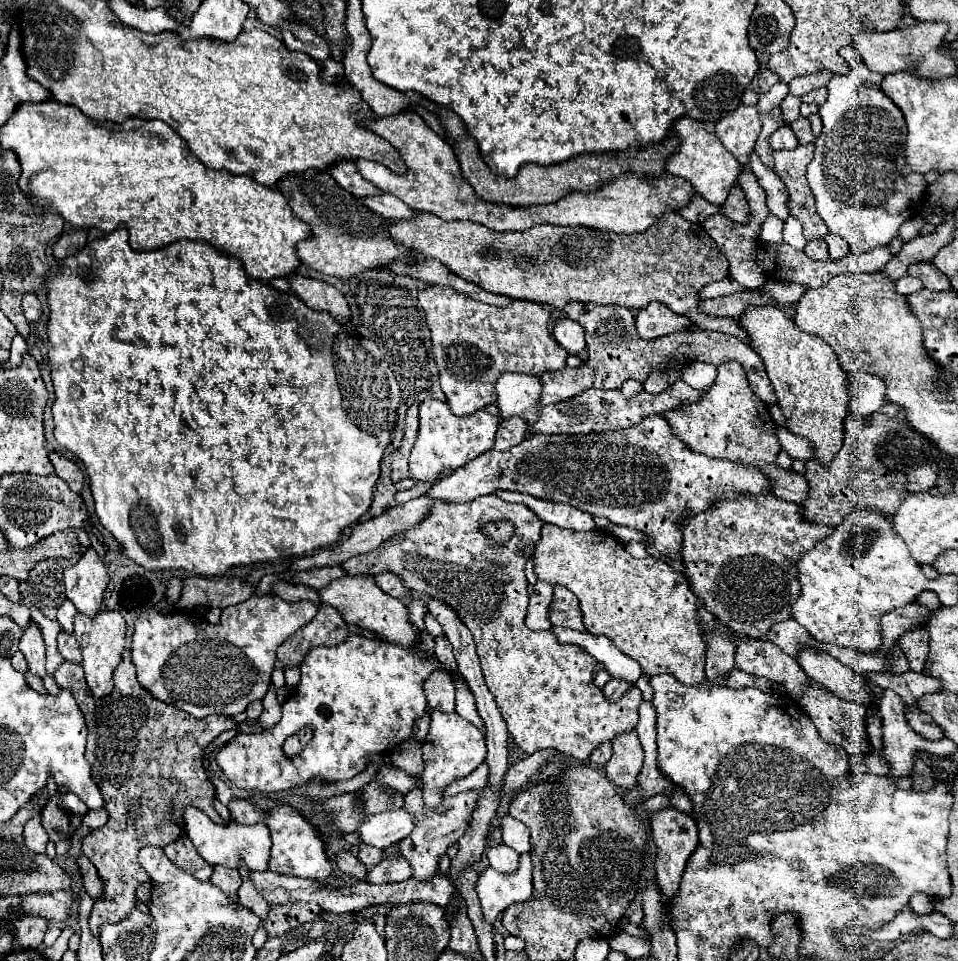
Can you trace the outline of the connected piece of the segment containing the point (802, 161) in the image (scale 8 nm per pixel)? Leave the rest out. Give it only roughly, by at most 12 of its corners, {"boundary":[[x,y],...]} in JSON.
{"boundary":[[814,143],[772,151],[788,209],[808,239],[828,233],[806,181]]}

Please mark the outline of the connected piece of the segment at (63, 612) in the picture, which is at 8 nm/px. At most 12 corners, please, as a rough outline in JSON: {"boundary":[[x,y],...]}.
{"boundary":[[70,599],[58,607],[58,623],[72,631],[76,607]]}

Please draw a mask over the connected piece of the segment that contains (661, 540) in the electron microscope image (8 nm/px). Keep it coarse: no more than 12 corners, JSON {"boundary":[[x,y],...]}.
{"boundary":[[662,415],[486,451],[320,549],[320,567],[496,489],[572,505],[680,561],[682,529],[762,469],[692,451]]}

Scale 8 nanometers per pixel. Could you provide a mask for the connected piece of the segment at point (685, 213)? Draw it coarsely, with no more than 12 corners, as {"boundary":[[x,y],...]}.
{"boundary":[[696,195],[682,217],[690,223],[704,223],[708,215],[720,213],[704,197]]}

